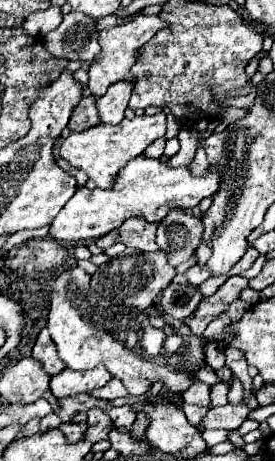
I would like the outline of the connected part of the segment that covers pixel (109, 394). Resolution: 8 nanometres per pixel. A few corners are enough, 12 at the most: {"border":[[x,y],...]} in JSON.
{"border":[[112,378],[90,395],[112,401],[127,396],[119,379]]}

